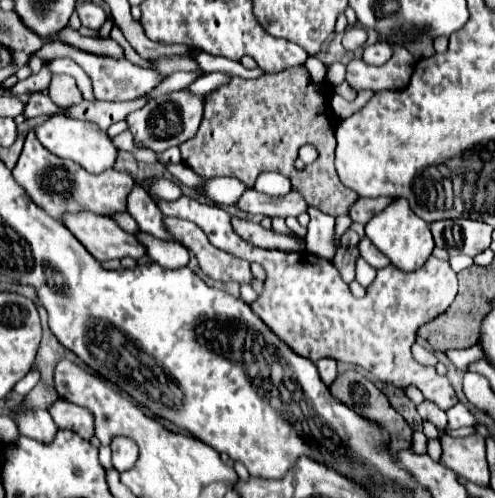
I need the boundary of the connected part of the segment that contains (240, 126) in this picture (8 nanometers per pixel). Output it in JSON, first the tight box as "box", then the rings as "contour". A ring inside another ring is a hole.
{"box":[179,67,357,217],"contour":[[[289,67],[281,73],[273,75],[261,75],[259,79],[241,79],[231,77],[229,85],[223,85],[221,89],[207,95],[205,101],[205,117],[201,121],[201,127],[197,135],[185,145],[179,145],[183,163],[189,165],[199,177],[213,179],[213,177],[235,177],[239,179],[247,189],[255,185],[255,179],[263,171],[279,171],[281,175],[293,179],[293,189],[301,189],[305,201],[333,217],[347,215],[349,205],[357,199],[357,193],[353,193],[349,187],[345,187],[337,175],[335,169],[335,119],[329,107],[325,107],[325,83],[317,85],[309,77],[309,71],[305,67]],[[305,143],[313,143],[319,151],[319,159],[313,165],[307,165],[305,171],[295,169],[295,159],[299,147]]]}

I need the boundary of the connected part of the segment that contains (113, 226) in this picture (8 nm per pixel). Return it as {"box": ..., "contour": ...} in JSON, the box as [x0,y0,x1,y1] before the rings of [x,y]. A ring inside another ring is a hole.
{"box":[63,213,147,263],"contour":[[[69,213],[63,223],[99,263],[123,257],[141,259],[147,253],[145,245],[135,235],[123,231],[113,219],[97,217],[95,213]]]}

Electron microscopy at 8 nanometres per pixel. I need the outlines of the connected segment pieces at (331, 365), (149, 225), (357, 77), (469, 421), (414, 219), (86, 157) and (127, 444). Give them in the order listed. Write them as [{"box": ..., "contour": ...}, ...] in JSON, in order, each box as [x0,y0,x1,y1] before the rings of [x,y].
[{"box":[315,359,337,387],"contour":[[[321,359],[321,361],[317,361],[315,365],[317,365],[317,371],[319,371],[319,375],[321,375],[321,381],[323,381],[327,387],[331,387],[333,381],[335,381],[335,377],[337,377],[337,363],[335,363],[333,359]]]},{"box":[127,187,177,241],"contour":[[[135,187],[131,191],[127,209],[129,209],[129,215],[139,223],[141,231],[159,237],[161,241],[177,241],[163,225],[161,209],[147,197],[147,193],[141,187]]]},{"box":[347,45,413,91],"contour":[[[393,45],[393,49],[395,49],[395,55],[385,67],[368,65],[362,59],[351,61],[347,65],[347,83],[355,91],[405,89],[413,73],[413,55],[401,45]]]},{"box":[447,403,477,429],"contour":[[[457,403],[455,407],[451,407],[447,411],[447,419],[449,419],[449,429],[459,429],[459,427],[471,427],[477,423],[475,415],[463,405],[463,403]]]},{"box":[365,199,433,271],"contour":[[[395,199],[391,205],[387,205],[381,213],[377,213],[367,225],[365,225],[365,235],[371,239],[371,243],[381,251],[385,253],[391,263],[399,269],[405,269],[405,271],[413,271],[417,267],[421,267],[427,257],[431,255],[433,251],[433,237],[431,237],[431,231],[429,231],[429,223],[425,223],[421,217],[417,217],[409,203],[405,199]]]},{"box":[35,115,117,173],"contour":[[[53,115],[45,123],[35,127],[37,139],[45,149],[49,149],[57,157],[65,157],[71,161],[77,161],[81,167],[89,169],[89,173],[103,173],[105,169],[111,169],[117,157],[117,149],[111,143],[109,135],[99,129],[91,121],[81,121],[81,119],[71,119],[65,115]]]},{"box":[111,437,139,473],"contour":[[[115,437],[111,441],[111,451],[113,451],[113,467],[119,473],[129,471],[129,469],[135,467],[137,457],[139,457],[139,449],[137,449],[137,445],[131,439]]]}]

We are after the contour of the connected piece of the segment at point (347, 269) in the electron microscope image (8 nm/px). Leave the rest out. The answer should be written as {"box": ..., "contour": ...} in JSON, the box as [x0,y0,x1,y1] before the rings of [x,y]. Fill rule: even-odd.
{"box":[333,247,359,283],"contour":[[[339,247],[339,251],[333,257],[333,265],[339,269],[345,283],[351,283],[355,279],[355,261],[357,261],[357,257],[359,257],[357,247],[351,247],[351,249]]]}

